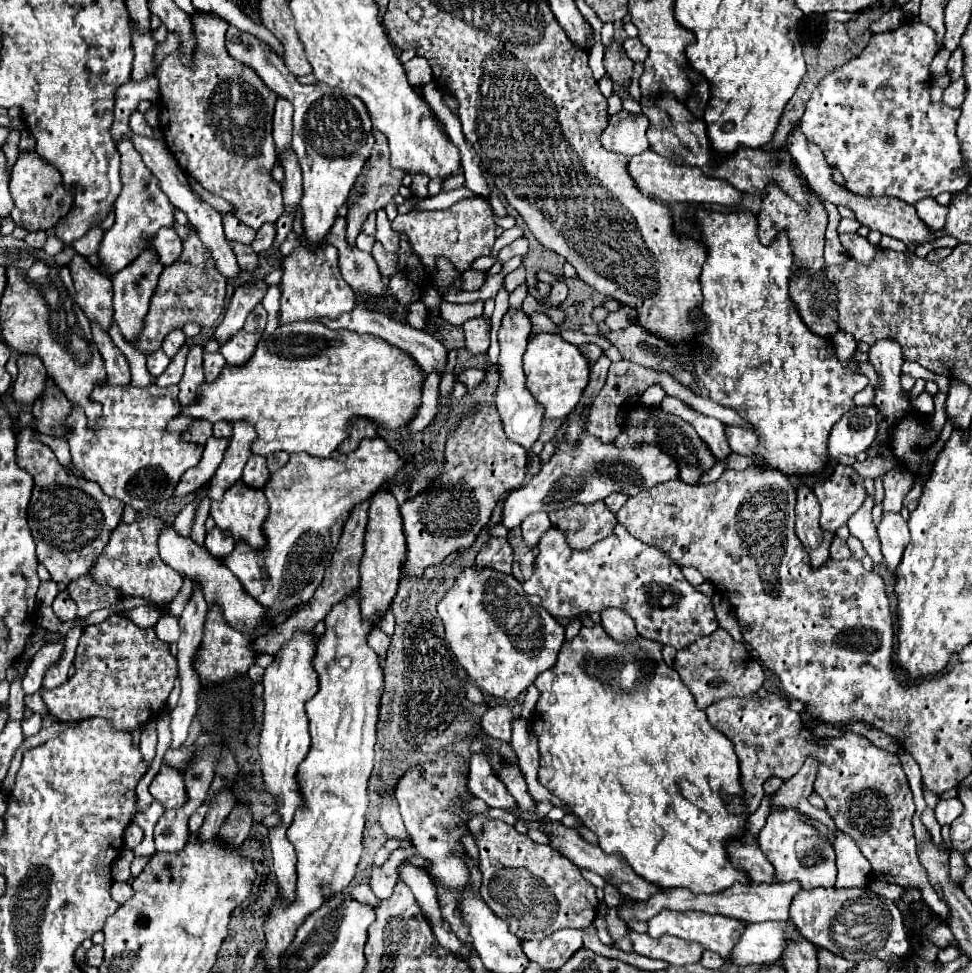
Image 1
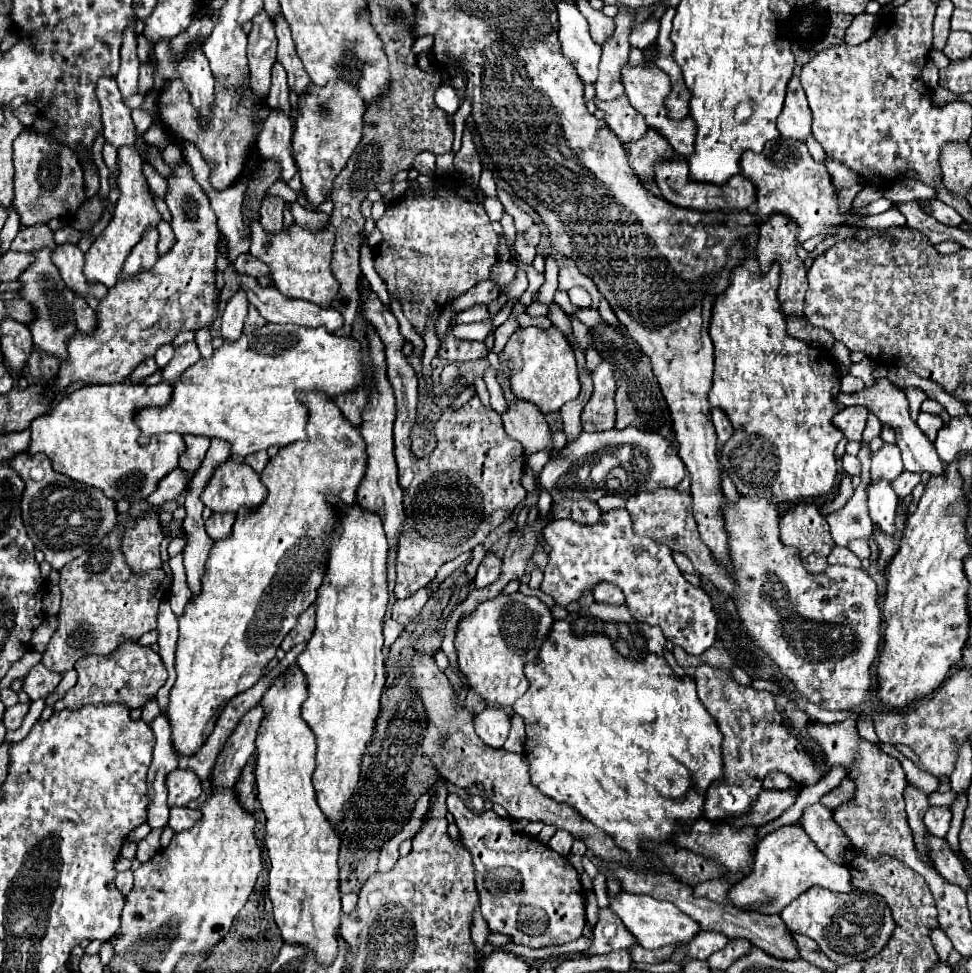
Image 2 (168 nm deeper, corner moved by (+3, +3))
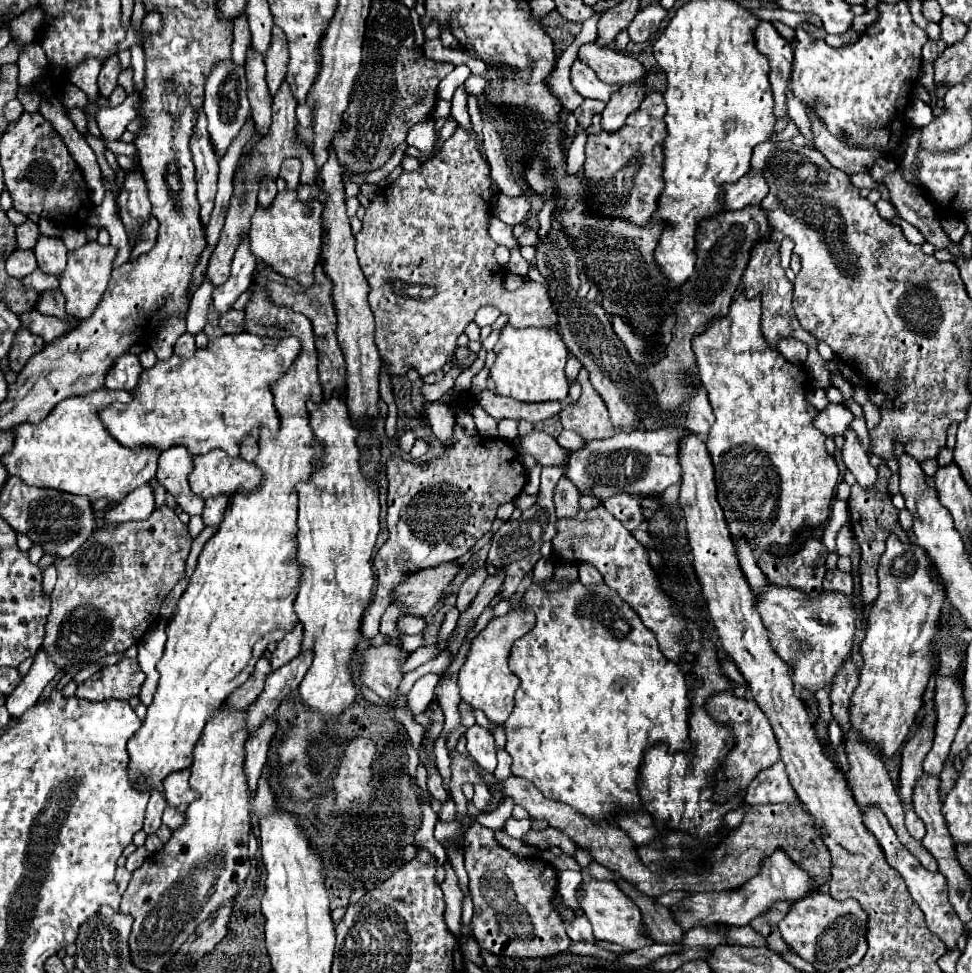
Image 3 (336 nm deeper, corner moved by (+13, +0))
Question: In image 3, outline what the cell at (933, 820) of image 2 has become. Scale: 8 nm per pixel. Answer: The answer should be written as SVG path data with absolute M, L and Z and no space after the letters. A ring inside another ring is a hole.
M913 809L905 813L905 825L907 825L909 833L911 833L915 839L919 839L919 841L921 841L921 839L925 837L925 833L927 833L925 823L917 817L917 813L913 813Z

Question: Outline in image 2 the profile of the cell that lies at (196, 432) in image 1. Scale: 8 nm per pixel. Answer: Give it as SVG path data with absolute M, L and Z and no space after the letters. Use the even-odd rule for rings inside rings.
M185 434L183 440L185 440L187 448L179 458L179 468L183 468L183 472L187 472L187 474L195 474L209 450L209 440L203 436L191 436L191 434Z

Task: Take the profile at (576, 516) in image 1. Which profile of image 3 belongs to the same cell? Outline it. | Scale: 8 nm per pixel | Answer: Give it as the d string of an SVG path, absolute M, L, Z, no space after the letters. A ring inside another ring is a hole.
M561 477L561 481L555 487L555 507L557 507L557 517L575 517L581 507L579 507L579 497L581 493L573 489L571 481L567 477Z

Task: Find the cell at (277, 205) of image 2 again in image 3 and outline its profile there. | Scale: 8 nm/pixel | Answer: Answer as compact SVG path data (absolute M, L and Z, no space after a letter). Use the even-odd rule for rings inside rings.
M263 179L263 181L261 181L261 189L259 189L259 205L261 205L263 209L267 209L267 207L273 203L275 195L277 195L275 181L273 181L273 179Z

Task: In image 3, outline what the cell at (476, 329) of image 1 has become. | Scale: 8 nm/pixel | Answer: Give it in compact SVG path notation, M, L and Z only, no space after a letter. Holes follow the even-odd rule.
M457 127L453 137L443 143L433 159L425 161L413 173L401 173L401 177L391 187L385 187L365 211L363 231L355 237L357 257L363 275L369 281L369 305L375 315L375 343L391 375L405 375L413 367L425 377L441 369L447 363L447 357L455 353L457 337L483 305L499 307L501 313L509 315L513 327L557 325L551 299L541 283L529 281L513 293L503 289L505 271L493 257L497 243L487 233L489 209L493 203L487 173L489 169L479 153L475 133Z

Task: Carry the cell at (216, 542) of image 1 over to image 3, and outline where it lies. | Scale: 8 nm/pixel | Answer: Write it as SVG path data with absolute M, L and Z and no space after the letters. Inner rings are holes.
M213 497L213 499L207 499L205 501L205 507L203 507L203 523L205 525L211 525L211 527L217 527L225 515L225 509L229 505L229 497Z

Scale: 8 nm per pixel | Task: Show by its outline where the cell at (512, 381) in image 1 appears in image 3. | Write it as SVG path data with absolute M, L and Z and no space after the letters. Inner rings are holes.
M533 429L529 435L521 437L519 441L519 453L531 455L539 465L567 465L567 457L563 447L545 431Z

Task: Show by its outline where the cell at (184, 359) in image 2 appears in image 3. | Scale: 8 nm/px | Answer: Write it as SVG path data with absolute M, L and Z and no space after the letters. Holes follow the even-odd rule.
M183 333L183 335L177 339L173 351L175 351L175 355L191 357L191 353L197 351L197 347L195 347L195 337L189 337L189 333Z

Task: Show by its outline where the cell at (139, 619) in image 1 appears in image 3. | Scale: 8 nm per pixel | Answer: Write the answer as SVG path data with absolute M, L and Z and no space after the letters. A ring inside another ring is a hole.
M163 505L161 509L155 509L151 513L149 519L145 521L127 521L127 523L119 523L119 525L103 525L101 529L97 529L87 541L83 547L79 547L77 553L73 553L71 557L67 559L55 559L53 561L53 567L57 569L57 585L51 593L51 613L47 617L47 625L45 625L45 637L43 637L43 645L41 649L53 659L53 663L57 667L69 667L69 665L81 665L81 663L91 663L91 661L97 661L99 657L107 655L107 653L115 653L115 651L125 651L129 649L131 645L139 643L143 639L143 633L147 633L147 629L151 629L157 619L159 619L159 609L161 609L161 603L163 599L169 595L169 591L173 589L173 585L183 577L185 573L185 559L189 555L189 549L191 549L191 535L187 531L187 525L179 521L179 517L175 515L173 509L169 509L167 505Z

